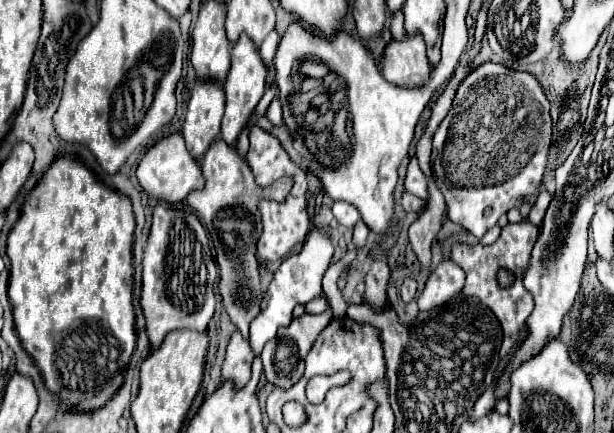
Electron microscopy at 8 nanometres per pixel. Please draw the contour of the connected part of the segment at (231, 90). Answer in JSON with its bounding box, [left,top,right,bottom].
[221,33,267,145]

